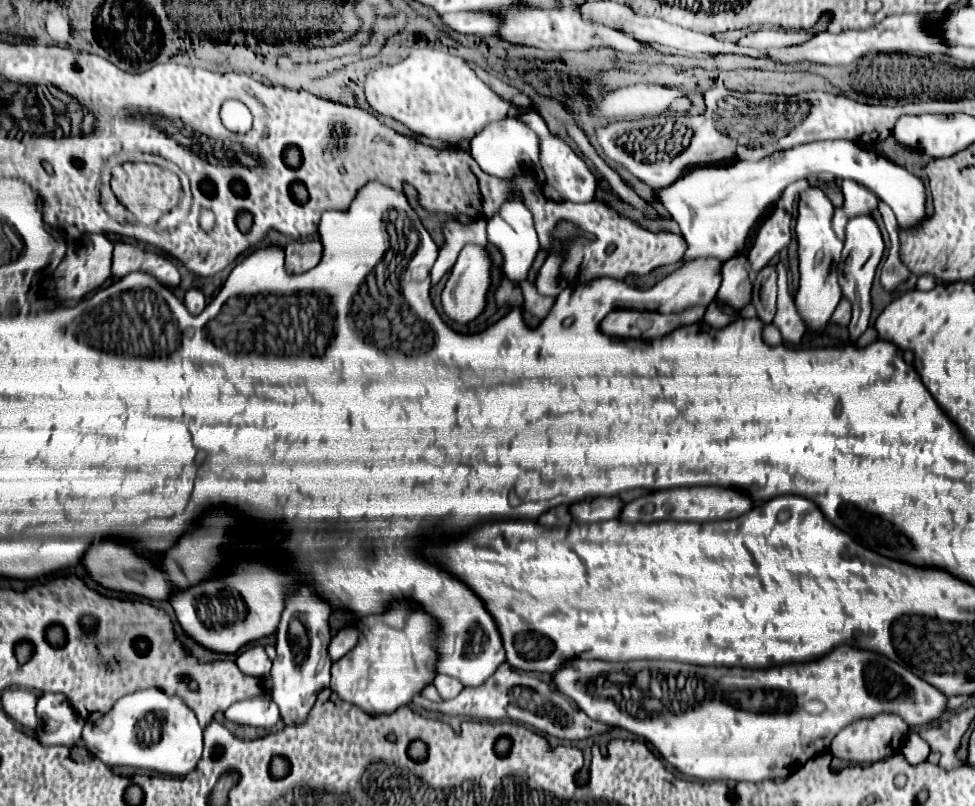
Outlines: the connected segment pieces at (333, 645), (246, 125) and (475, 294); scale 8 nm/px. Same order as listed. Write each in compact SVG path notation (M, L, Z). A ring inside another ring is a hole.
M346 626L342 630L338 630L338 634L332 638L330 642L330 656L332 656L332 663L338 660L340 656L344 656L346 652L350 652L358 642L358 630L356 626Z
M226 100L222 104L222 110L220 110L220 118L224 122L224 126L232 132L248 132L252 128L252 114L250 110L242 104L242 102L236 102L236 100Z
M474 244L464 246L452 268L448 282L442 290L442 308L444 308L446 316L460 324L468 324L470 320L474 320L486 306L488 286L490 286L490 258L488 258L486 248L474 246Z

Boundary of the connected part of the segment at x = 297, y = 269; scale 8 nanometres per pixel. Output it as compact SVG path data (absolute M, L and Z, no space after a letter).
M296 240L286 246L286 270L290 274L302 274L314 268L322 256L320 240Z

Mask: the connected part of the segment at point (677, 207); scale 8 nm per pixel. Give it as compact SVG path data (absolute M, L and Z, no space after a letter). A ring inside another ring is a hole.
M854 140L810 142L786 152L776 152L760 162L742 160L720 170L720 180L716 180L714 168L694 168L688 180L684 178L684 182L680 180L680 184L676 182L662 190L654 190L658 202L678 222L680 232L688 240L688 252L684 254L684 260L712 256L720 262L726 262L728 258L736 256L744 248L750 228L756 224L762 212L782 196L786 186L818 174L832 174L838 180L850 178L870 188L882 202L886 202L894 210L902 230L918 228L928 216L924 182L918 176L912 176L902 166Z

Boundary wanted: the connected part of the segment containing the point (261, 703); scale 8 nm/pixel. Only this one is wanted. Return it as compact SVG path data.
M270 693L237 702L224 715L231 722L254 728L272 728L280 720L279 708Z

